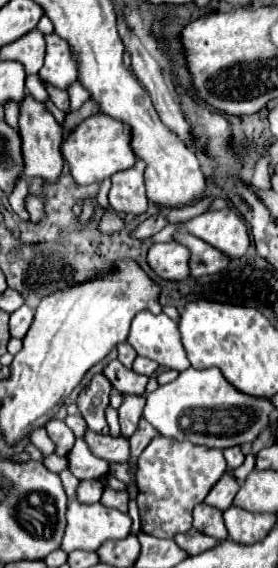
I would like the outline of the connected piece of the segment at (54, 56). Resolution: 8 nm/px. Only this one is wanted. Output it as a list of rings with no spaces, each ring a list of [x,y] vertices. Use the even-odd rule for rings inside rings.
[[[55,33],[45,35],[45,43],[47,43],[47,55],[39,71],[39,77],[59,89],[67,89],[69,83],[77,79],[75,61],[71,59],[69,45]]]

